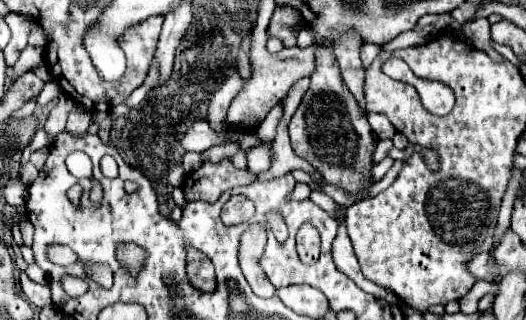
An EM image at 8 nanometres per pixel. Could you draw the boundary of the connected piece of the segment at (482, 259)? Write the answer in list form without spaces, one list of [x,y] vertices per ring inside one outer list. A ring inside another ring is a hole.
[[[477,254],[477,258],[473,258],[473,260],[469,260],[469,270],[471,270],[471,274],[473,274],[473,278],[485,278],[485,280],[495,280],[497,276],[499,276],[499,270],[495,268],[493,272],[489,272],[487,270],[487,254]]]

